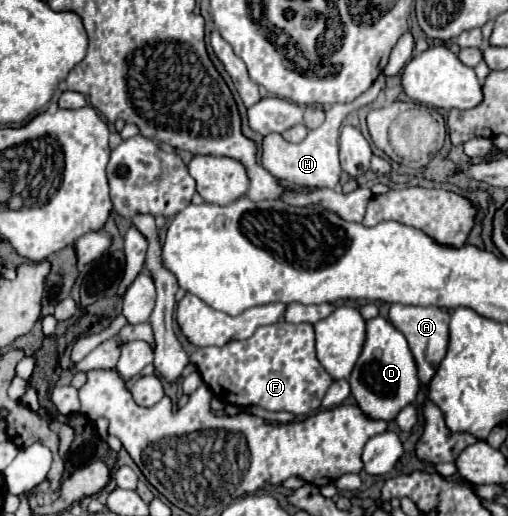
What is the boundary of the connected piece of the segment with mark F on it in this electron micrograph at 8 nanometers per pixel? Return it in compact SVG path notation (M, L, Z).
M278 321L274 325L258 327L256 333L246 341L232 341L224 347L204 347L196 349L190 355L190 361L196 365L204 383L212 389L212 393L230 405L236 407L252 407L258 405L266 411L290 411L294 415L310 415L320 409L322 399L332 385L332 379L316 359L314 351L314 327L310 323L286 323Z

